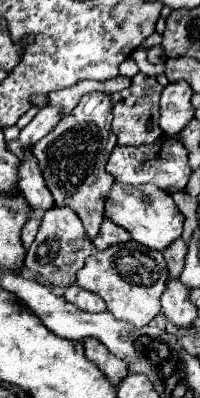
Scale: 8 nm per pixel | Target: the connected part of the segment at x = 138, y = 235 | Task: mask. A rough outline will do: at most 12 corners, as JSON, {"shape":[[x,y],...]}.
{"shape":[[114,184],[106,216],[160,252],[184,214],[154,184]]}

